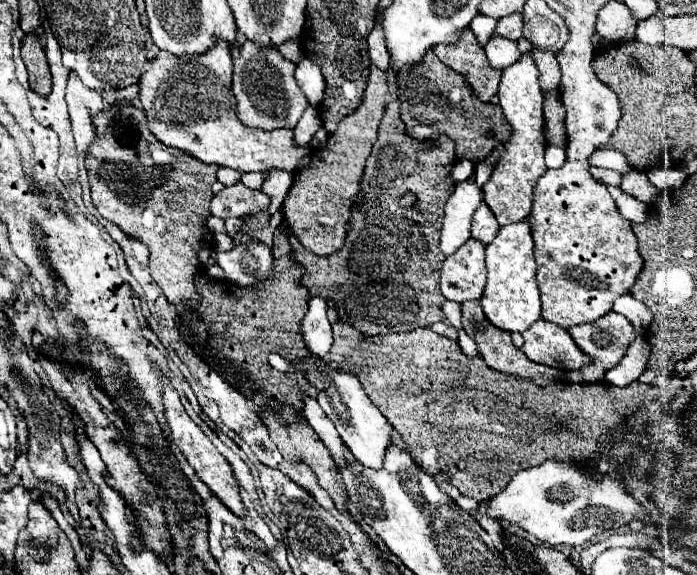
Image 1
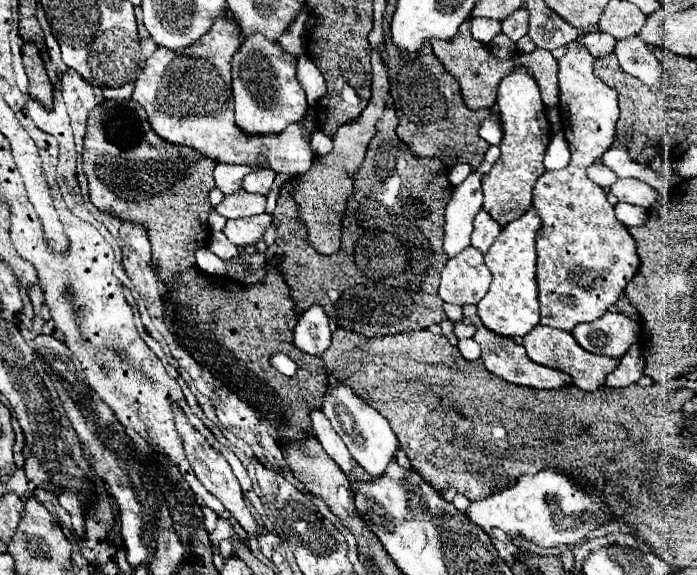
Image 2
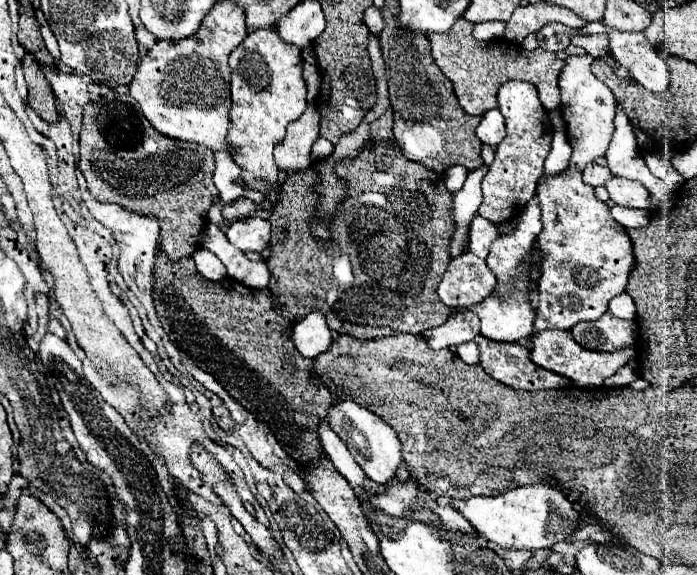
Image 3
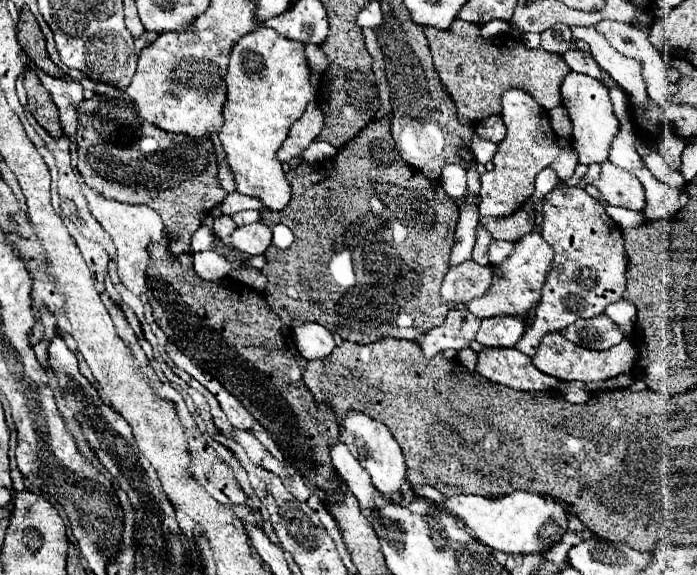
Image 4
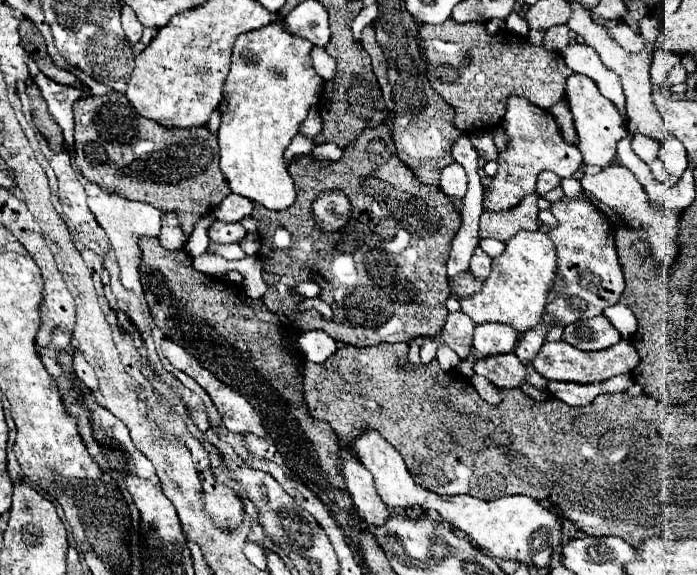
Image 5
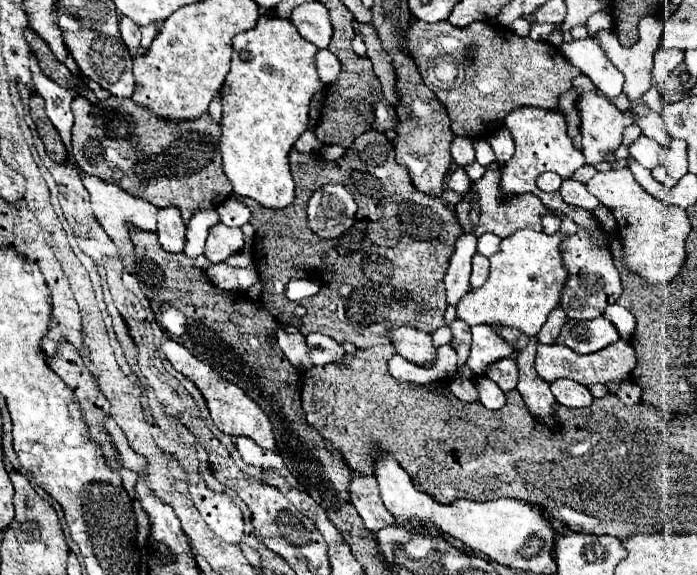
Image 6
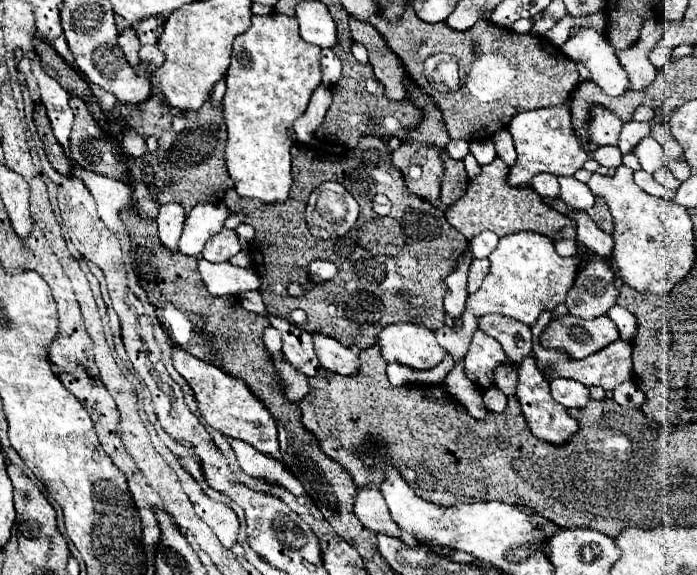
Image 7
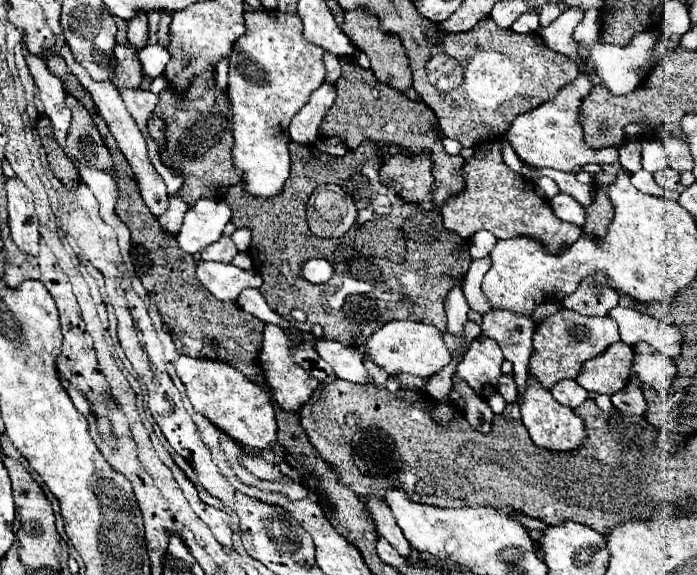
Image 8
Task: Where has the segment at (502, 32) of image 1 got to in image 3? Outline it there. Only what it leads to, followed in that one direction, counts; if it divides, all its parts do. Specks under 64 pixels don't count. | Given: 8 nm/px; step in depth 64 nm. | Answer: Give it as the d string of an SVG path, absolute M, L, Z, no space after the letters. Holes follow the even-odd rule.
M540 2L540 4L528 4L528 6L518 6L516 12L510 16L510 20L506 22L506 30L504 36L514 42L520 44L528 34L536 32L542 24L546 22L562 22L570 28L580 28L586 22L580 20L574 12L548 4L548 2Z

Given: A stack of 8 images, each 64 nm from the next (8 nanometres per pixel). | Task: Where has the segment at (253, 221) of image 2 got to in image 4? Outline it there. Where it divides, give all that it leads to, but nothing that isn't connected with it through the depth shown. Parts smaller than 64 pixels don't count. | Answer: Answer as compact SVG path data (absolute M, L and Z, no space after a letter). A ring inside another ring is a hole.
M254 222L254 224L246 224L246 226L238 226L228 242L240 250L240 252L246 252L246 254L264 254L266 248L270 246L270 240L272 240L272 230L264 224L264 222Z

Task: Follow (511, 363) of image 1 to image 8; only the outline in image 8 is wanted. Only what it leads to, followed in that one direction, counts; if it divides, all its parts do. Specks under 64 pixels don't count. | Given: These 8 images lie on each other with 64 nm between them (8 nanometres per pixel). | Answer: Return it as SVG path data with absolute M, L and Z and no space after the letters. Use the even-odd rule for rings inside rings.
M502 374L498 380L498 392L504 396L504 400L508 404L514 404L518 398L518 390L516 390L516 382L512 374Z

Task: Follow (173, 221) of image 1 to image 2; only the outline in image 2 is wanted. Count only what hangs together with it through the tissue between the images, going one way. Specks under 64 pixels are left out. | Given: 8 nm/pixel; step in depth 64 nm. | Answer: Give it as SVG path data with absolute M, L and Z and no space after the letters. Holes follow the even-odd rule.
M104 100L88 114L86 130L82 166L88 178L92 204L96 204L102 212L112 212L112 216L124 216L124 220L144 224L152 244L152 268L156 270L156 276L164 286L176 284L176 276L180 276L184 268L196 266L196 250L208 246L208 212L212 210L208 194L214 188L212 172L216 162L204 158L188 146L166 144L152 130L142 106L126 104L126 100Z

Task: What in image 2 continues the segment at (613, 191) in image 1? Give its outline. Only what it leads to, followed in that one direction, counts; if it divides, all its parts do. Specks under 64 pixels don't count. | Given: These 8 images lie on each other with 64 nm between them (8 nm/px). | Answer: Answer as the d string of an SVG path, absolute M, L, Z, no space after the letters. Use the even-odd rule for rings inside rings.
M614 204L616 210L616 218L620 222L624 222L626 226L642 226L648 220L646 208L636 208L636 204Z

